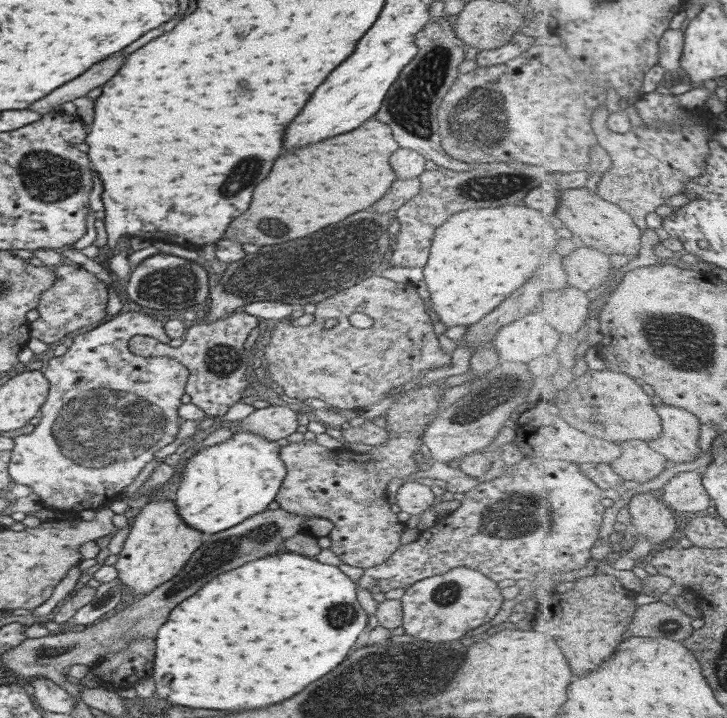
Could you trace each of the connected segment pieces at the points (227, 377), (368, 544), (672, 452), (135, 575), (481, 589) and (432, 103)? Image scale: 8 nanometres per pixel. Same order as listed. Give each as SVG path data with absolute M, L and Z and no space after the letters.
M234 310L209 323L195 321L188 324L181 345L175 348L165 346L151 337L133 336L127 342L127 349L137 356L165 355L178 360L188 372L184 392L189 395L191 404L201 409L205 417L219 416L220 419L229 407L241 399L241 392L245 390L245 368L251 364L251 353L243 349L243 342L255 326L258 326L257 317Z
M443 379L435 381L433 383L429 383L429 385L421 385L421 387L414 388L413 385L405 386L401 391L394 394L389 398L387 403L385 404L387 409L385 410L385 428L387 431L387 439L385 442L375 445L375 448L371 448L369 451L365 451L365 453L355 453L353 451L345 450L328 450L325 446L321 446L315 441L305 440L303 439L301 442L297 443L288 443L285 446L280 446L279 456L281 462L283 462L283 466L285 467L286 473L284 479L282 480L279 490L277 494L274 496L274 501L279 504L281 510L285 510L291 514L304 515L308 518L325 518L330 519L332 522L332 529L330 530L330 550L343 562L343 564L347 564L349 566L354 566L355 568L369 568L371 566L377 566L381 564L386 558L389 558L389 555L397 548L399 545L399 536L401 536L401 532L404 529L404 524L397 521L397 517L395 513L389 510L389 504L387 503L386 498L384 497L385 487L387 486L387 482L391 482L393 478L399 478L399 480L409 480L411 477L416 477L419 471L419 467L417 467L417 463L413 459L413 454L418 452L418 449L422 445L422 441L424 440L424 430L431 424L433 419L432 415L435 413L437 417L436 409L439 410L438 403L441 398L443 398L444 390L441 389L441 384Z
M662 403L657 406L663 432L651 447L675 463L693 462L701 453L701 424L699 418L685 408Z
M172 499L148 500L131 520L131 528L118 552L113 565L117 570L117 580L127 586L128 596L147 594L157 586L171 580L185 566L191 555L201 546L203 534L183 524L177 514L177 506Z
M455 566L443 574L423 578L408 586L398 602L402 608L402 626L405 635L431 643L457 641L470 630L490 622L501 610L504 602L504 587L493 582L480 571L465 566Z
M446 16L439 21L427 21L423 29L415 33L417 52L389 87L373 118L391 130L391 135L399 147L421 154L425 161L429 160L437 167L467 172L473 169L472 166L465 162L453 161L448 153L442 150L437 130L441 99L459 74L457 66L464 59L466 49L464 42L455 38L452 26L452 20Z

